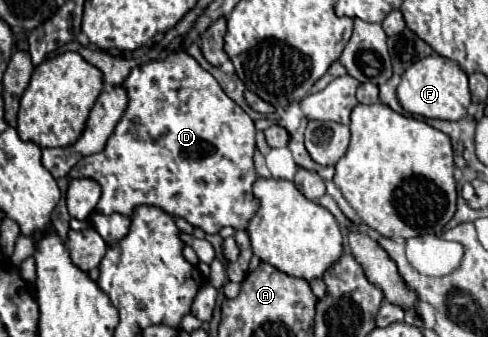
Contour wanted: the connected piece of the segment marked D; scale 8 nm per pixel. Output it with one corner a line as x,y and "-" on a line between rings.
182,37
168,47
168,57
164,61
150,61
136,67
128,75
128,79
122,83
122,89
128,95
128,107
110,135
104,151
78,161
72,167
70,177
88,177
100,183
102,197
96,209
106,215
128,215
138,205
156,205
170,215
186,219
192,227
198,227
204,233
218,233
224,225
246,229
248,221
260,207
252,193
252,185
258,179
252,161
256,149
254,121
188,53
176,51
180,45

